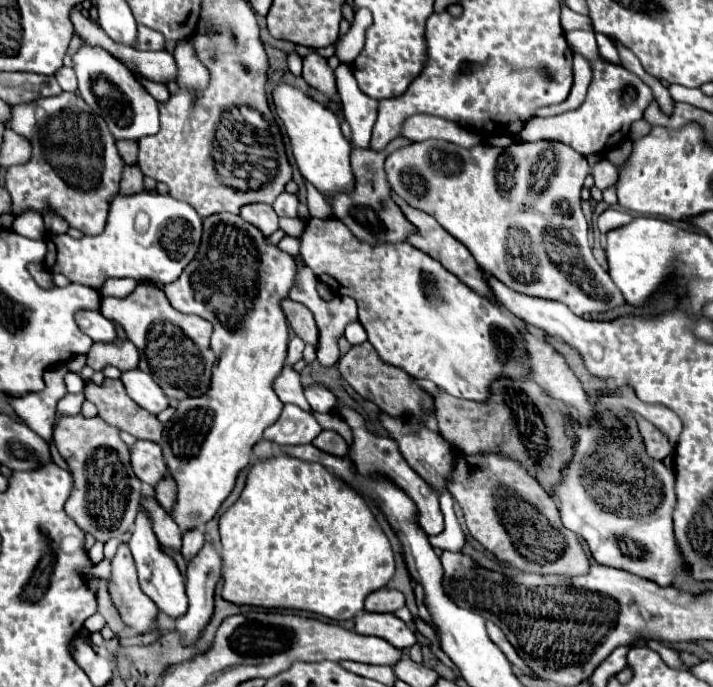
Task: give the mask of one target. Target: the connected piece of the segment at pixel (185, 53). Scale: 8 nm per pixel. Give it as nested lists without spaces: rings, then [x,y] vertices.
[[[184,38],[176,42],[174,48],[174,58],[178,64],[178,86],[192,90],[192,92],[200,92],[208,86],[210,82],[210,72],[208,68],[198,60],[198,54],[194,50],[192,38]]]

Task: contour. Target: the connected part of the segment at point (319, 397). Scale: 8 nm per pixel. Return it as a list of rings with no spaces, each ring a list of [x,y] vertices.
[[[320,384],[306,386],[304,396],[306,396],[308,404],[312,406],[312,410],[316,410],[316,412],[330,412],[334,408],[334,404],[336,404],[336,396],[328,388],[324,388]]]

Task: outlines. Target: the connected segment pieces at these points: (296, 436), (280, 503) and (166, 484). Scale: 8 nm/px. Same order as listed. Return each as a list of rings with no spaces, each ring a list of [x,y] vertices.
[[[286,404],[280,418],[264,430],[264,438],[280,446],[310,444],[314,436],[318,436],[318,432],[320,432],[320,424],[310,412],[294,404]]]
[[[288,454],[258,460],[240,498],[220,516],[222,538],[222,596],[234,604],[260,608],[292,608],[332,620],[348,620],[364,610],[364,598],[384,588],[394,576],[394,552],[364,498],[322,464]]]
[[[168,476],[166,480],[162,480],[162,484],[158,484],[156,490],[156,500],[158,504],[166,510],[166,512],[172,512],[174,504],[176,504],[176,494],[178,494],[178,488],[176,488],[176,482],[172,476]]]

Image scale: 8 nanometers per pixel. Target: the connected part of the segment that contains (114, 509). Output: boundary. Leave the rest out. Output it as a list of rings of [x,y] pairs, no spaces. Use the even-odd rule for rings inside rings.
[[[64,416],[54,428],[54,442],[74,478],[74,488],[64,508],[66,514],[78,522],[86,534],[92,534],[100,542],[120,538],[128,532],[140,508],[142,482],[132,470],[130,448],[120,438],[120,430],[100,416]]]

